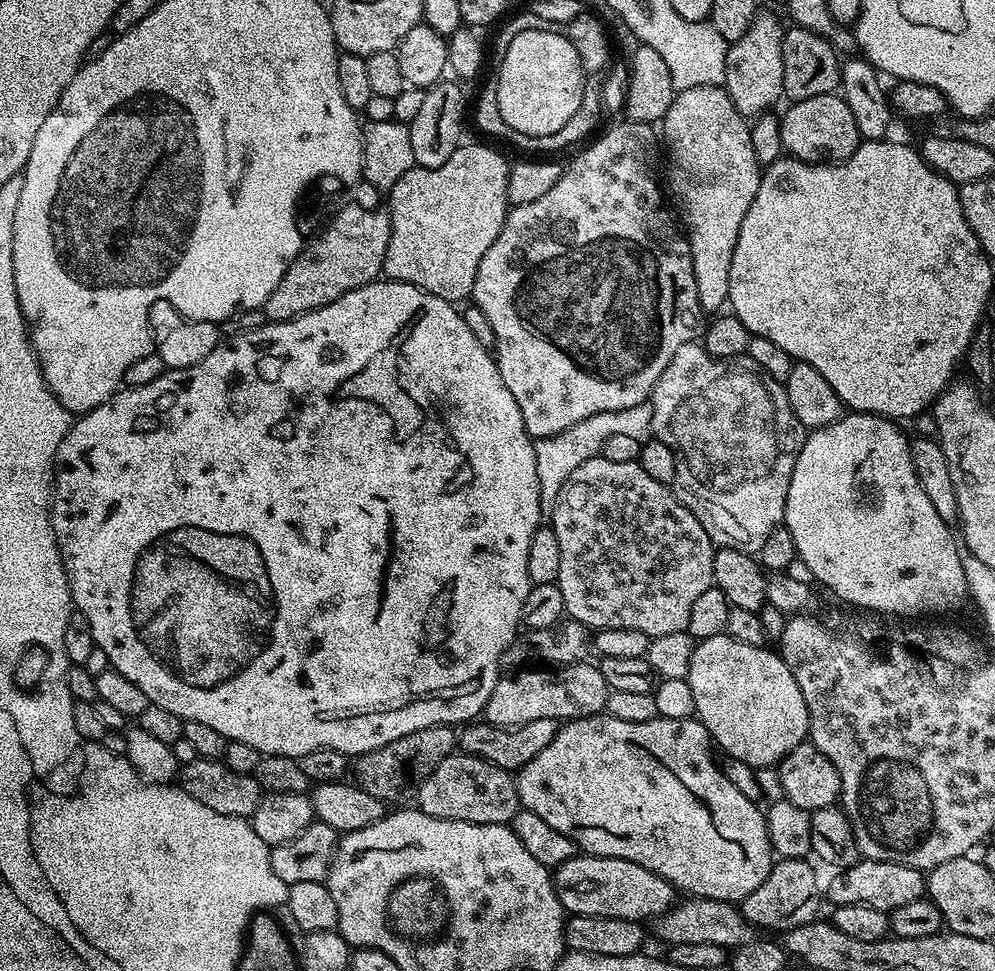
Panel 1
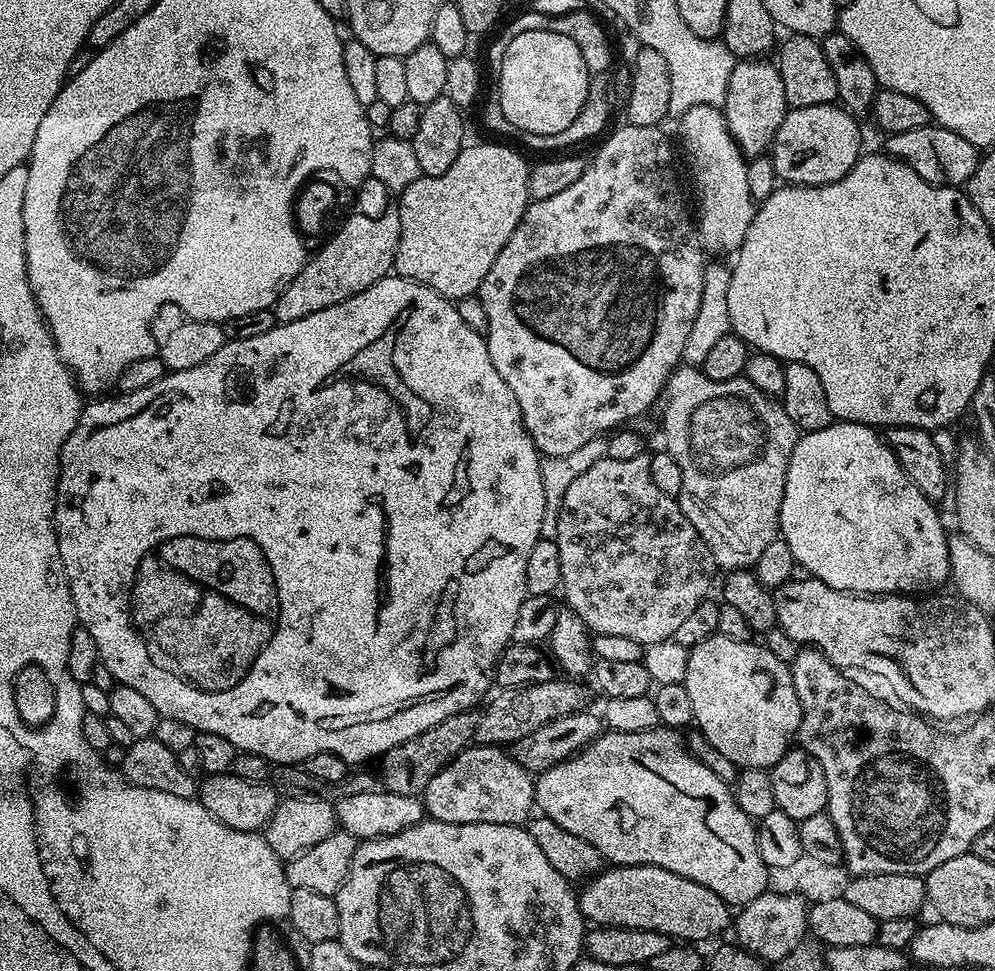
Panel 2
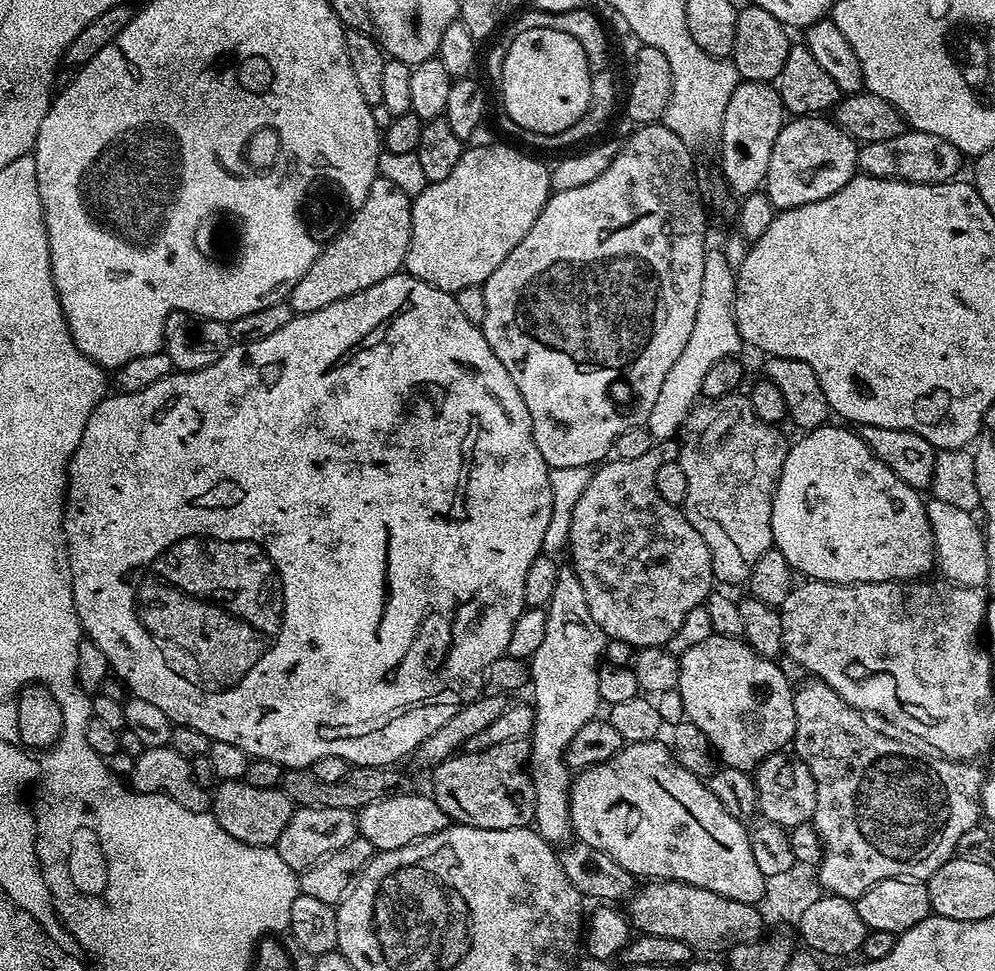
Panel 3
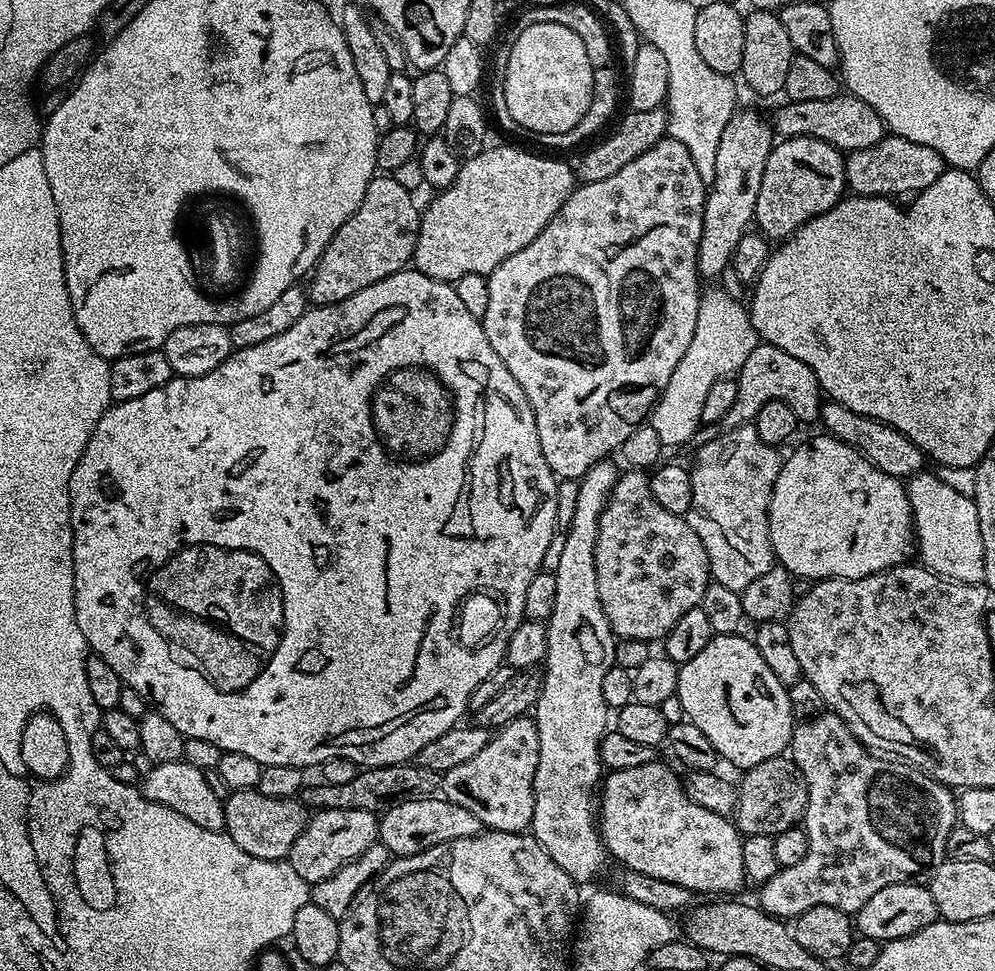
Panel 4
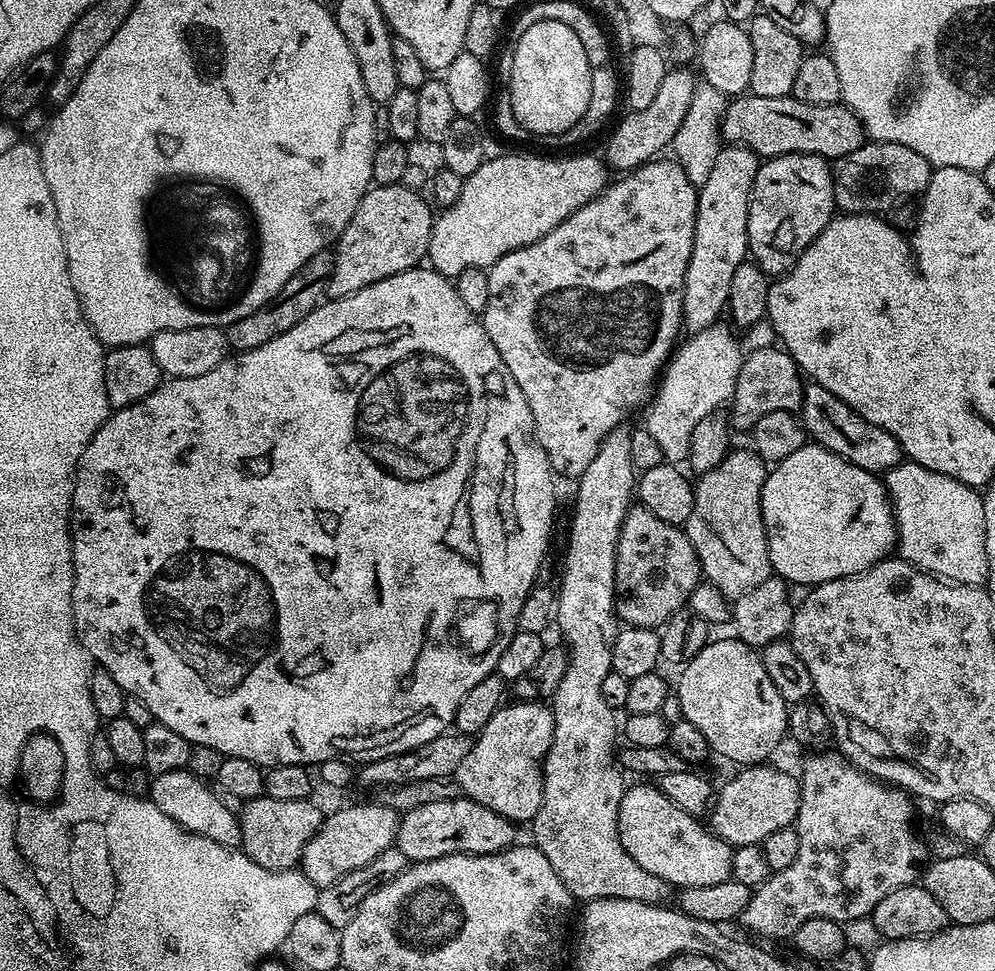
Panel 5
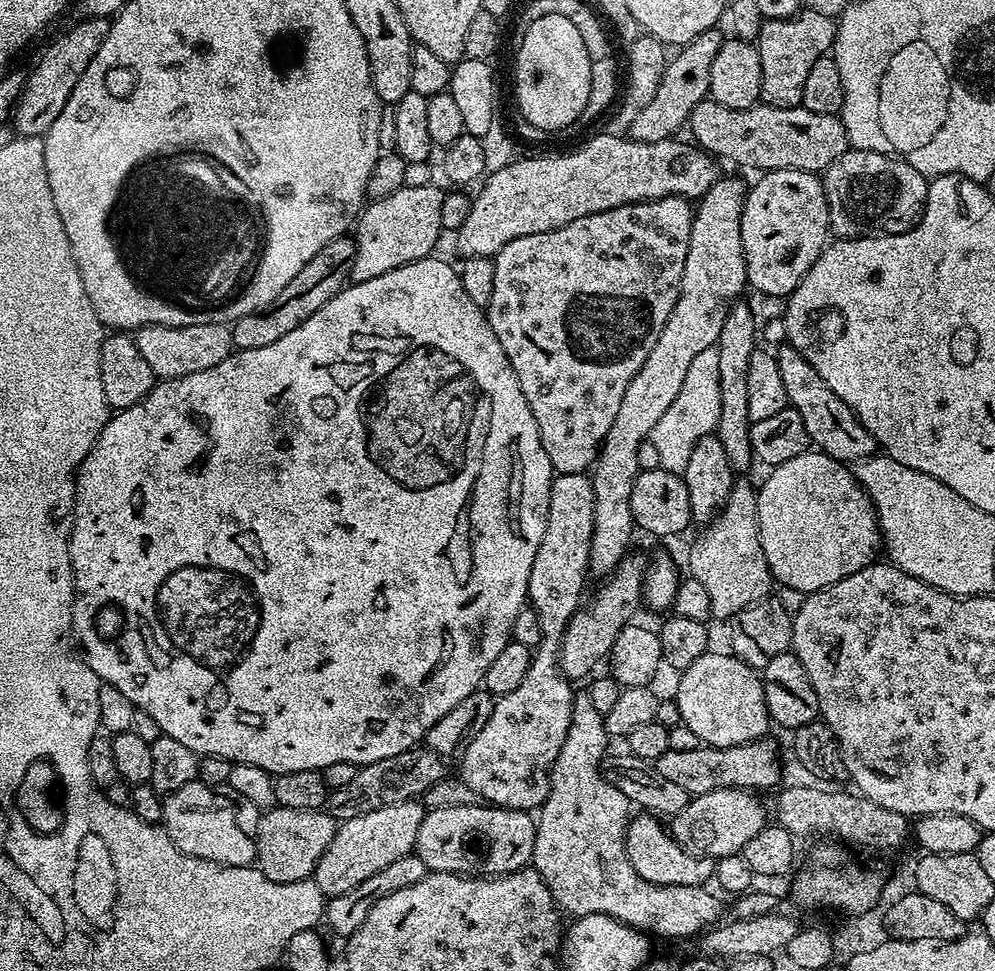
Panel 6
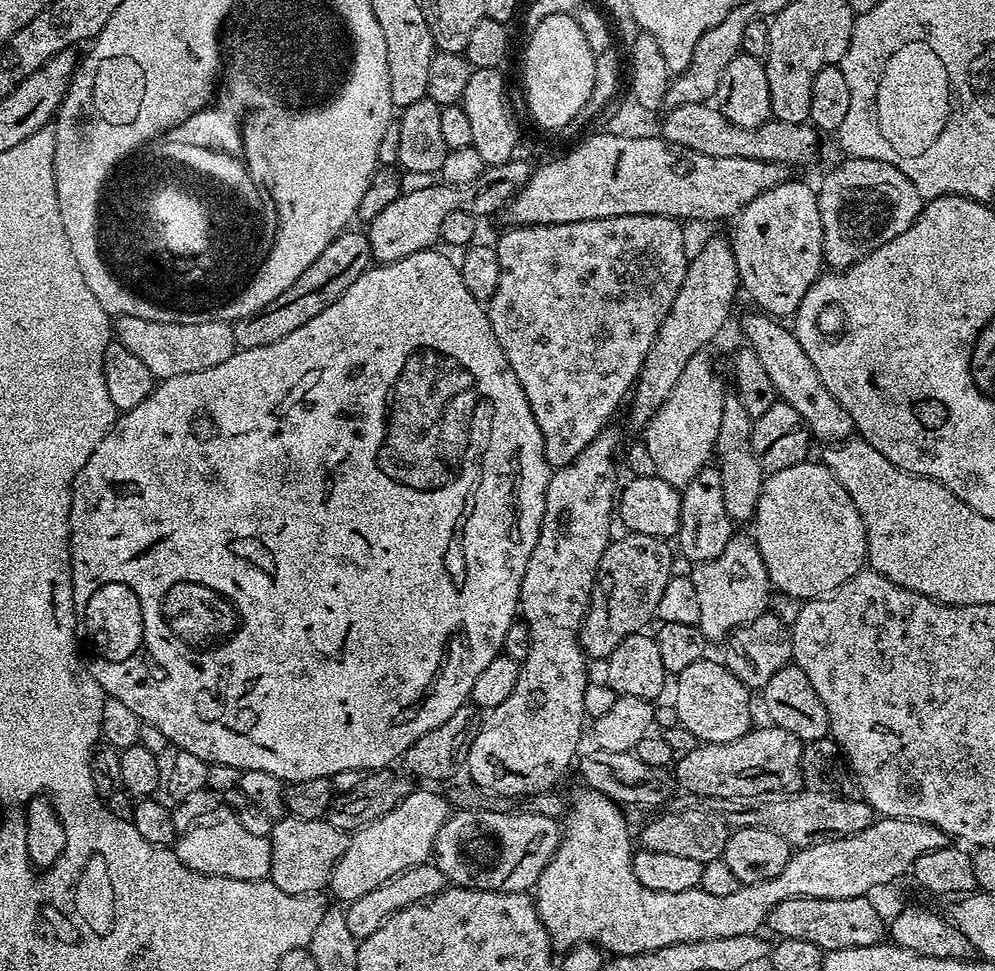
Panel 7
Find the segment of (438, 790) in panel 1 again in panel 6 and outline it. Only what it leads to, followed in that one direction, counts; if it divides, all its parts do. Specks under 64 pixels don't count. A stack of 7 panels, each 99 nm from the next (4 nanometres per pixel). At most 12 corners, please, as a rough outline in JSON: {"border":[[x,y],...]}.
{"border":[[553,475],[526,678],[464,745],[460,779],[536,810],[566,742],[560,639],[590,580],[594,490]]}

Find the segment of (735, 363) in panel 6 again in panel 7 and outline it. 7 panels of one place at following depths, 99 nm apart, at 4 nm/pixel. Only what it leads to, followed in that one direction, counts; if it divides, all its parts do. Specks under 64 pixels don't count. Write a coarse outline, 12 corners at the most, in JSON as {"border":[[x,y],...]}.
{"border":[[725,395],[714,466],[726,514],[751,521],[765,472],[754,417]]}

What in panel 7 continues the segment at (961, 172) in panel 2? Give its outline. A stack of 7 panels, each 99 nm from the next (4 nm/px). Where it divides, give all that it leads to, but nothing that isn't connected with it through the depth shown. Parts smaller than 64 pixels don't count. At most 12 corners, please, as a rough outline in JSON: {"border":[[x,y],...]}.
{"border":[[844,158],[818,184],[824,263],[906,234],[925,200],[890,162]]}

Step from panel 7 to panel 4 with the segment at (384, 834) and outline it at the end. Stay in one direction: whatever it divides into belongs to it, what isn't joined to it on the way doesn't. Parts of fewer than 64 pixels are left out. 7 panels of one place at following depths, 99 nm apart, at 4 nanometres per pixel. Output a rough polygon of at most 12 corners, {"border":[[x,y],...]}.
{"border":[[321,808],[287,862],[310,886],[378,840],[378,816]]}

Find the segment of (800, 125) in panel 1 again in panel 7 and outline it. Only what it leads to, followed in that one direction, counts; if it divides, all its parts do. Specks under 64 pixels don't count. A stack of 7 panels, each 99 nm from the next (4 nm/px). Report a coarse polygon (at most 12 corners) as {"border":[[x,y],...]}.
{"border":[[817,189],[758,194],[730,236],[740,288],[795,317],[822,274]]}

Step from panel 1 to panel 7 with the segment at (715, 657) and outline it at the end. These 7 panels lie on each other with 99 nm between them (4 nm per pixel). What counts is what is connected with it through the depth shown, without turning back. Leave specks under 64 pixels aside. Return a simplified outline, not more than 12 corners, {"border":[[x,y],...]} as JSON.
{"border":[[705,658],[675,677],[676,713],[697,741],[753,727],[747,684]]}

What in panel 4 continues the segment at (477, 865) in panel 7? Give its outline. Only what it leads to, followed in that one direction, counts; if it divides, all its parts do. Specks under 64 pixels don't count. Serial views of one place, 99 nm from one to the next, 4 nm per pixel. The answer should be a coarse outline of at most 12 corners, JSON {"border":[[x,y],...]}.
{"border":[[433,794],[378,820],[393,857],[479,836],[470,810]]}

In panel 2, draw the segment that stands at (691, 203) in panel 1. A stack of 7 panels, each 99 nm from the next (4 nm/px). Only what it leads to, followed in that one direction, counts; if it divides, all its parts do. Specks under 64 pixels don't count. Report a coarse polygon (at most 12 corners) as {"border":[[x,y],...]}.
{"border":[[717,105],[679,117],[700,239],[740,251],[758,207],[749,161]]}

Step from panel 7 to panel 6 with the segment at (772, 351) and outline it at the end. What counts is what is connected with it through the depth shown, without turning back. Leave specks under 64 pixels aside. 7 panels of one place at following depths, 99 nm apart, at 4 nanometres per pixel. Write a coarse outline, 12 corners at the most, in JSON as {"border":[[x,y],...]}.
{"border":[[784,346],[775,353],[789,405],[809,441],[841,462],[878,445],[818,370]]}

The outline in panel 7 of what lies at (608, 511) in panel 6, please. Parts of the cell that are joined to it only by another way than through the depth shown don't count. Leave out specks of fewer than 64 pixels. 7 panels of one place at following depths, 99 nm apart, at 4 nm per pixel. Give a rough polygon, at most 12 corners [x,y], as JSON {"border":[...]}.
{"border":[[727,239],[706,241],[630,393],[644,429],[739,288]]}

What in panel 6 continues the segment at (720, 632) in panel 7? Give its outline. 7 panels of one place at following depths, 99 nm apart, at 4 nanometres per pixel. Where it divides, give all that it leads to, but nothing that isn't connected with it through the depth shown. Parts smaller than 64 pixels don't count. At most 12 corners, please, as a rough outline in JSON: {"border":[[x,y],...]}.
{"border":[[732,485],[688,552],[718,621],[774,588],[757,489]]}

